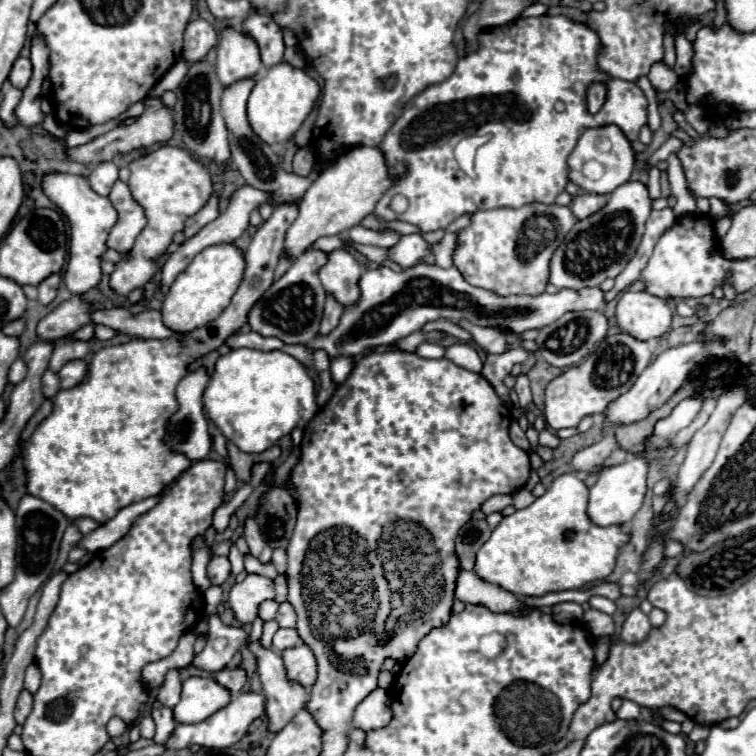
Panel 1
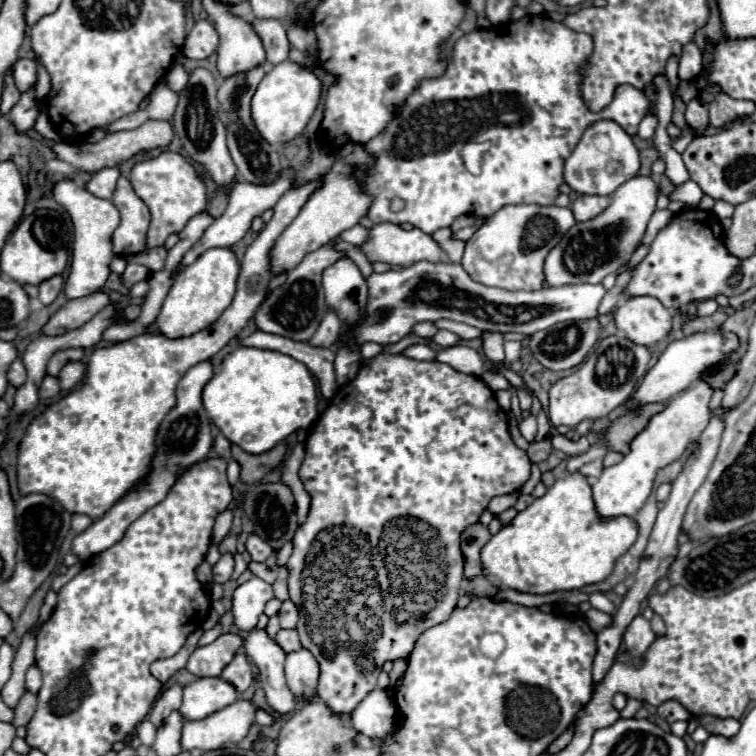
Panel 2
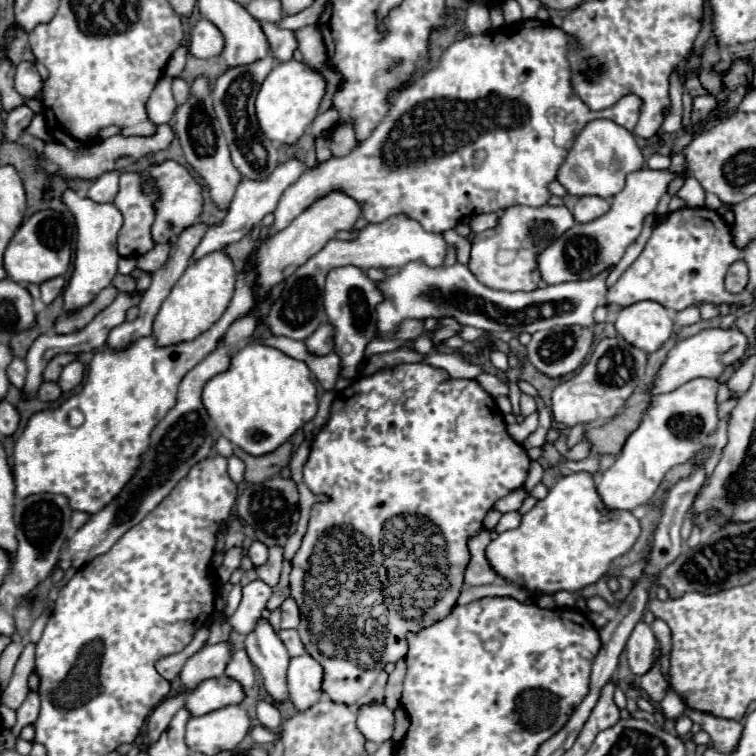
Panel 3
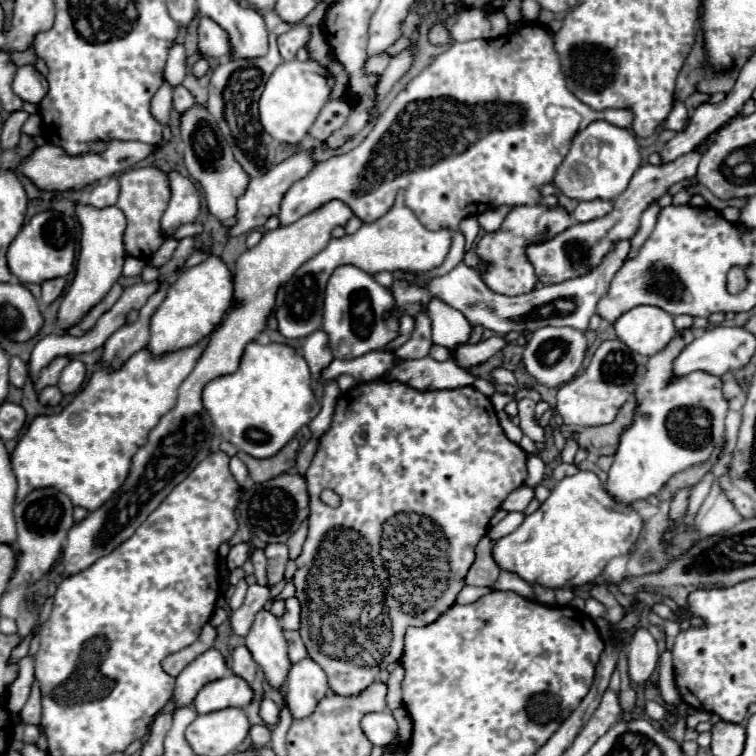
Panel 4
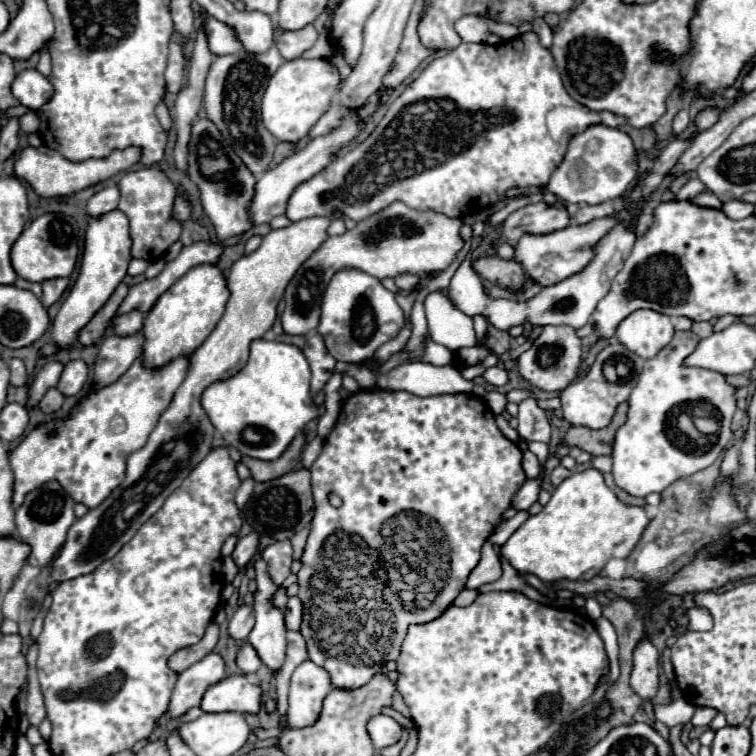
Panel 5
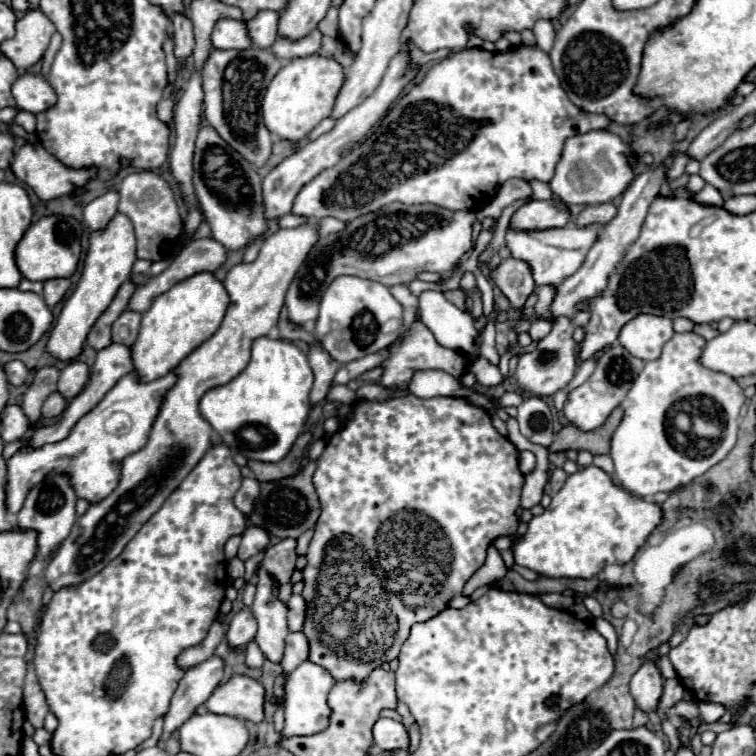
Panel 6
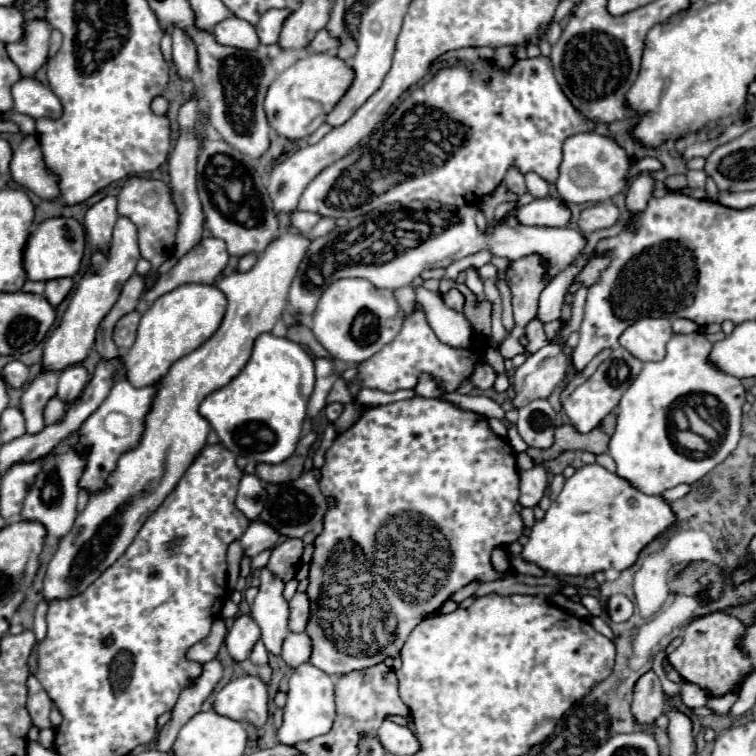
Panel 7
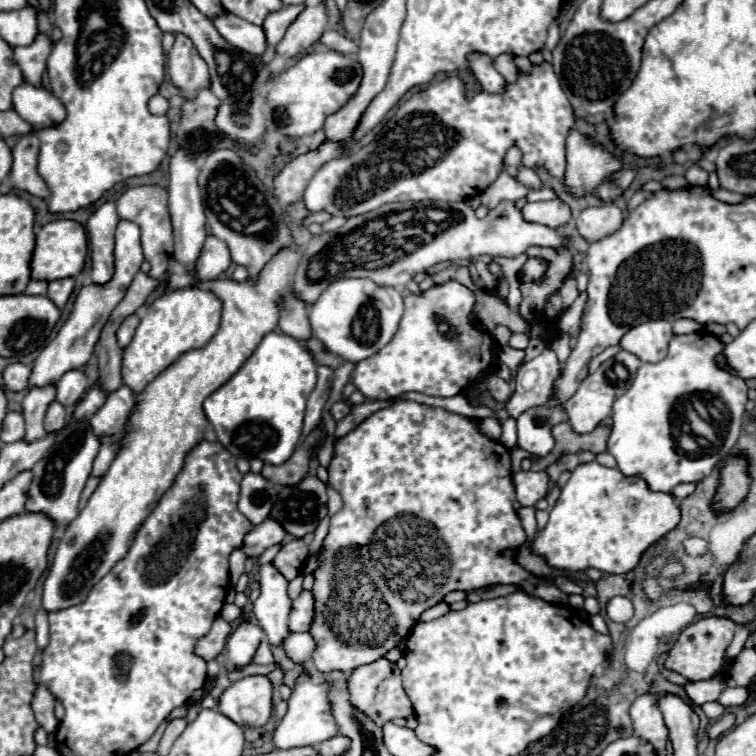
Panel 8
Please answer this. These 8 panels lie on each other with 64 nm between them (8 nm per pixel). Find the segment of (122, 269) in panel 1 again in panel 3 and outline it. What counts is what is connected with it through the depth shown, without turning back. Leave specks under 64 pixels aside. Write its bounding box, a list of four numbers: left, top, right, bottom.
[142,160,202,242]

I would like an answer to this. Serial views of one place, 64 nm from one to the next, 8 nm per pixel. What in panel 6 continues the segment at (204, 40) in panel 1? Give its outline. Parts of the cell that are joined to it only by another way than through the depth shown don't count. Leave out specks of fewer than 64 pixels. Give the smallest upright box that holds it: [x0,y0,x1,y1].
[212,20,252,50]

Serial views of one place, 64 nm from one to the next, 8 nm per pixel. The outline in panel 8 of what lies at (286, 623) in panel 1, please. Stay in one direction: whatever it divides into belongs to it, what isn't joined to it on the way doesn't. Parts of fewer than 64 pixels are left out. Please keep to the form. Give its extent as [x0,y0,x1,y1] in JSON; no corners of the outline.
[290,590,314,632]

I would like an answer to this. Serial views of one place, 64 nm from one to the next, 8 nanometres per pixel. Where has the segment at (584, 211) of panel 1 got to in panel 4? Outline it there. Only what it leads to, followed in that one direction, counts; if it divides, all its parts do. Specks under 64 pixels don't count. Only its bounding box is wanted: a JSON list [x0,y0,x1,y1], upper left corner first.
[572,200,612,222]

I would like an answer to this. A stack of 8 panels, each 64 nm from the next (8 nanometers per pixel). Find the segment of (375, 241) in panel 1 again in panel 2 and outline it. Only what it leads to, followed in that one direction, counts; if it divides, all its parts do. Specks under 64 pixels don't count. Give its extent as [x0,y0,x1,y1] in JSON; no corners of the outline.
[340,224,368,246]

